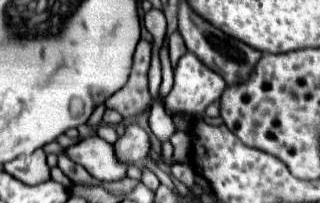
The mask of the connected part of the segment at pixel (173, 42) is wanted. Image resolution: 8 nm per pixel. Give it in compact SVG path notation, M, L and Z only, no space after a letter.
M178 30L168 36L168 44L170 44L170 60L172 60L172 66L176 66L178 58L180 58L188 48L186 48L186 44L184 44L184 40L182 40L182 36L180 36Z

